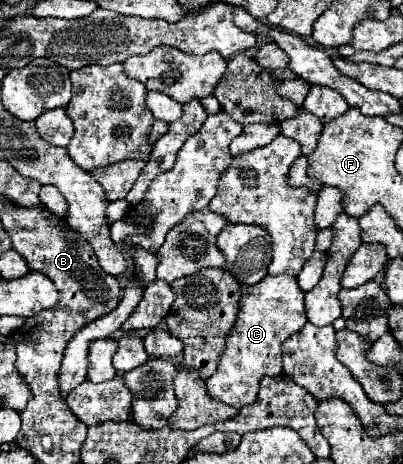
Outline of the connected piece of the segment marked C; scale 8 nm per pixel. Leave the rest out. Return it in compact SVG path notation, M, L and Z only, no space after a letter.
M267 275L261 283L243 287L237 323L229 333L225 355L221 357L217 371L205 381L209 397L227 403L233 409L241 409L257 399L259 381L265 375L275 377L283 373L281 343L307 323L303 297L305 293L291 275Z

